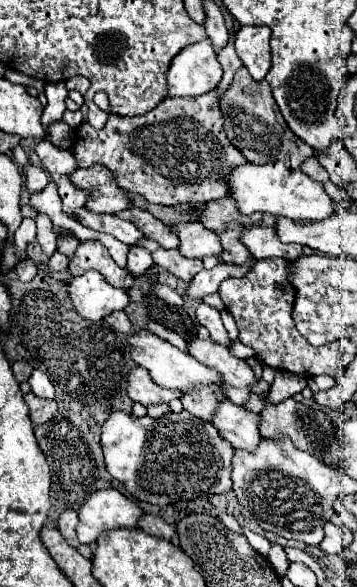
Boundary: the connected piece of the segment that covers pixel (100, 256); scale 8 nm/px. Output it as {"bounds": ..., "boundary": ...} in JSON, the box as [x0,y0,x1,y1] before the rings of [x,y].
{"bounds":[68,240,134,288],"boundary":[[[92,240],[80,242],[68,268],[74,276],[84,274],[86,270],[98,270],[110,284],[116,284],[118,288],[130,288],[134,284],[134,278],[112,260],[110,252],[100,242]]]}

